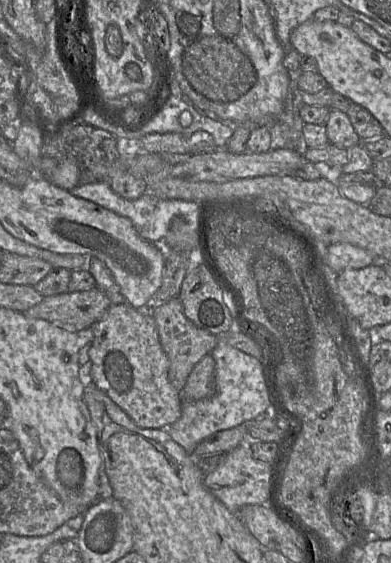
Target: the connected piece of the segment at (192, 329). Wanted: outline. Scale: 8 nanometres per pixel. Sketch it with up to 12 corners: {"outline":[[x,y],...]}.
{"outline":[[179,297],[153,312],[169,360],[169,380],[182,392],[217,336],[185,315]]}

